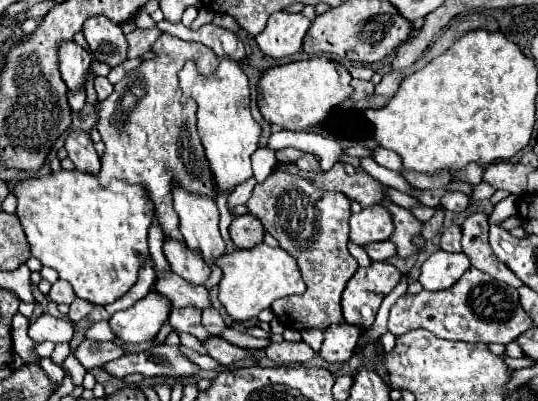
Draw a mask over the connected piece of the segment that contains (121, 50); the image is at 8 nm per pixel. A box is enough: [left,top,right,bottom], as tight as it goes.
[83,16,127,68]

